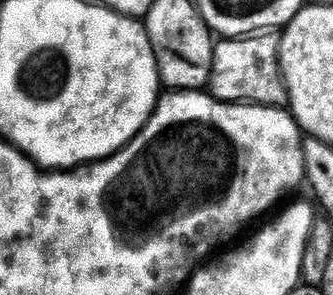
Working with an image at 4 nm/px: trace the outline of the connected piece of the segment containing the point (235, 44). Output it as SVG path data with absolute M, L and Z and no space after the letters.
M257 33L252 37L229 37L224 41L218 42L213 48L213 73L209 77L207 84L208 90L211 92L214 99L222 99L224 103L252 103L263 107L281 107L286 102L287 96L285 93L285 80L281 78L281 63L277 59L277 48L279 39L273 33Z

